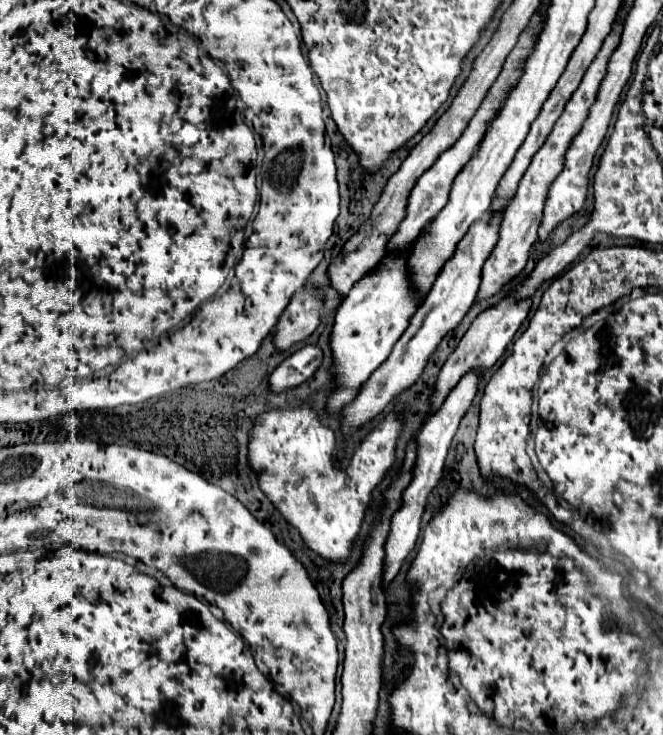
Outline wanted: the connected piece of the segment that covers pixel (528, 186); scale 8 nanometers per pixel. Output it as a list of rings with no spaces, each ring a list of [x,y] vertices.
[[[613,23],[613,29],[609,33],[609,37],[605,39],[597,59],[591,63],[591,67],[587,69],[581,85],[577,87],[577,91],[573,93],[573,97],[569,99],[569,103],[565,105],[563,115],[559,117],[559,121],[555,123],[553,131],[549,133],[547,141],[543,143],[543,147],[535,153],[527,173],[523,175],[519,189],[511,201],[511,205],[503,211],[503,221],[499,225],[499,239],[491,251],[491,255],[487,257],[487,263],[483,265],[483,273],[481,273],[481,285],[477,291],[475,301],[485,301],[489,297],[493,297],[495,293],[499,293],[509,281],[513,281],[527,265],[529,259],[529,249],[535,243],[535,235],[539,229],[539,219],[543,215],[543,199],[547,199],[547,187],[551,185],[551,179],[555,179],[555,175],[559,173],[559,167],[563,167],[563,151],[567,151],[567,143],[571,143],[571,135],[575,135],[575,131],[579,131],[579,123],[583,123],[595,95],[599,89],[599,83],[605,75],[607,69],[607,59],[611,57],[611,51],[615,51],[615,47],[619,45],[621,39],[621,31],[623,25],[621,23]]]

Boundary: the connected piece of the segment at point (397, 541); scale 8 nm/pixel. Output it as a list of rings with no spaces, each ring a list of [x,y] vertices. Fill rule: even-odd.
[[[469,373],[465,375],[459,385],[451,391],[451,397],[447,397],[447,401],[441,405],[441,409],[425,423],[421,435],[417,437],[417,443],[419,443],[419,455],[417,455],[417,465],[413,469],[413,481],[411,485],[405,489],[403,493],[403,505],[401,509],[395,513],[395,517],[391,519],[391,531],[389,531],[389,539],[387,539],[387,545],[385,545],[385,551],[387,551],[387,559],[385,559],[385,579],[383,583],[387,585],[389,581],[395,579],[395,575],[399,573],[399,567],[401,567],[401,561],[409,555],[409,551],[413,549],[415,541],[417,541],[417,535],[419,535],[419,523],[421,523],[421,515],[423,515],[423,509],[427,505],[427,497],[429,493],[433,491],[433,487],[439,483],[441,479],[441,471],[443,471],[443,465],[445,465],[445,457],[447,457],[447,451],[449,451],[449,445],[451,445],[451,439],[459,427],[459,421],[461,417],[465,415],[465,411],[471,407],[471,401],[479,389],[479,381],[481,377],[477,373]]]

